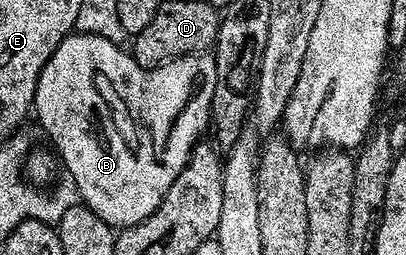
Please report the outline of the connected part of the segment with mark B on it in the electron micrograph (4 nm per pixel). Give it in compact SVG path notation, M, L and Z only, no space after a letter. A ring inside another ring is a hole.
M72 32L59 44L56 52L52 52L52 56L46 61L46 67L40 72L32 110L35 115L38 113L38 122L42 125L43 132L50 137L51 144L49 143L49 145L56 151L61 165L62 162L66 165L66 170L70 173L67 174L69 181L73 182L74 187L78 189L79 199L88 209L96 212L96 216L100 216L100 220L104 220L109 226L125 228L140 224L148 216L152 216L152 212L156 212L160 200L164 200L168 188L172 188L176 176L180 176L180 172L188 164L194 145L205 135L202 134L205 130L207 133L208 127L211 125L210 101L212 100L212 92L216 92L216 64L213 53L189 54L183 58L166 62L162 66L157 66L155 70L146 70L135 60L133 53L126 51L125 54L119 43L102 38L99 34Z

